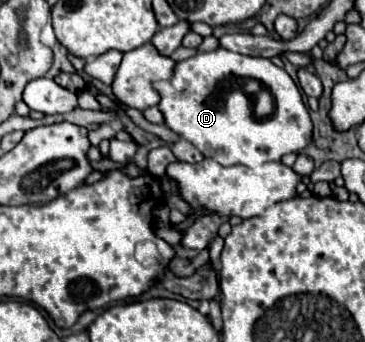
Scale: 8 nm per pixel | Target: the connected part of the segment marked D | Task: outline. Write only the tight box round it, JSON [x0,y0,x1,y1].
[155,49,313,167]

